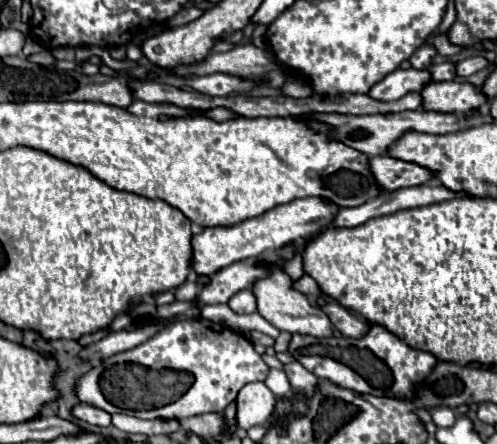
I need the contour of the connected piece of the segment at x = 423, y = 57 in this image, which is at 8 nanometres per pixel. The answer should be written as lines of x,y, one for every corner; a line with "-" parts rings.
425,42
419,50
413,52
413,56
411,56
411,66
413,66
415,70
425,70
425,68
431,66
431,60
433,60
435,56
437,56
437,50
435,50
429,42

